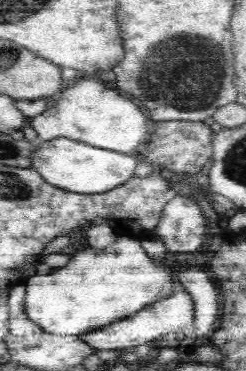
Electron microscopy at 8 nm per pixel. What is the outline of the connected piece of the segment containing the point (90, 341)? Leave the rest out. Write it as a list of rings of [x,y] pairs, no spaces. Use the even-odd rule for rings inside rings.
[[[176,290],[174,295],[169,296],[166,300],[161,300],[157,304],[150,305],[150,307],[127,318],[116,320],[108,325],[93,327],[93,329],[89,329],[85,331],[85,333],[79,333],[77,338],[95,352],[119,352],[127,347],[135,347],[155,340],[160,335],[163,335],[163,333],[183,332],[189,336],[194,336],[194,314],[192,305],[193,302],[189,294]]]

